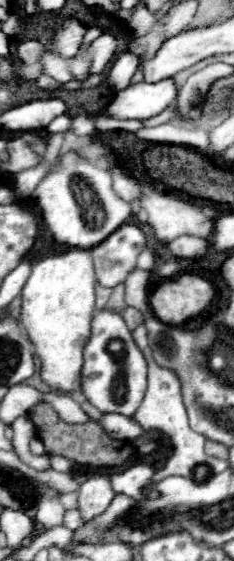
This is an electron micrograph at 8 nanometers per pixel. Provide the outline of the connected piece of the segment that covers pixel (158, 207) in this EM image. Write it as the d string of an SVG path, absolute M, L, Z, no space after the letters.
M154 191L152 195L146 195L142 209L148 213L148 225L162 243L180 235L208 237L214 227L216 209L200 209L170 193Z

